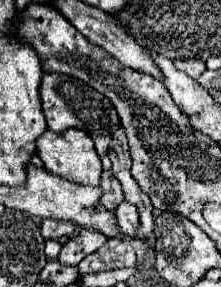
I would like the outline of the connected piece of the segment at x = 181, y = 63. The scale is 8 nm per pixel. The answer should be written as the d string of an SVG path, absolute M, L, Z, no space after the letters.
M177 59L175 67L193 79L199 79L199 75L205 71L205 61L201 61L201 59Z

